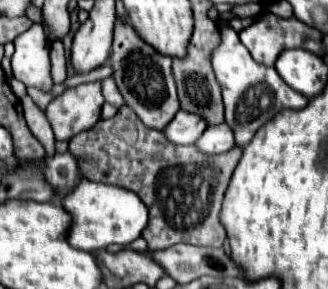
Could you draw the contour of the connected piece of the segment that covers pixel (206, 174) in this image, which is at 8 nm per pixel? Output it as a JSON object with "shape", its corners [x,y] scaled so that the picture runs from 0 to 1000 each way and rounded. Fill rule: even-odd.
{"shape":[[[372,367],[348,408],[305,415],[305,422],[293,422],[287,443],[274,443],[274,457],[250,457],[250,464],[226,471],[207,498],[207,519],[220,519],[232,554],[244,547],[238,581],[256,595],[256,609],[268,623],[311,630],[311,637],[348,637],[348,644],[402,657],[409,671],[427,678],[427,692],[451,720],[451,775],[427,810],[451,837],[451,865],[500,865],[543,837],[585,844],[585,851],[640,851],[640,858],[671,858],[683,844],[689,796],[683,796],[683,782],[671,782],[665,747],[671,747],[677,685],[695,651],[701,609],[738,540],[732,505],[713,505],[707,519],[695,519],[683,533],[634,540],[634,533],[616,533],[591,498],[579,498],[579,505],[524,498],[494,464],[494,450],[439,436],[433,415],[409,394],[409,381],[396,367]],[[470,526],[494,533],[488,561],[463,554]]]}

